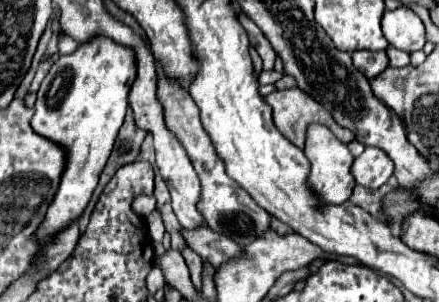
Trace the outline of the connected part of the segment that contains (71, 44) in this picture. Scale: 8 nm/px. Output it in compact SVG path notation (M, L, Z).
M65 33L58 35L58 53L60 55L71 54L78 46L79 44Z

